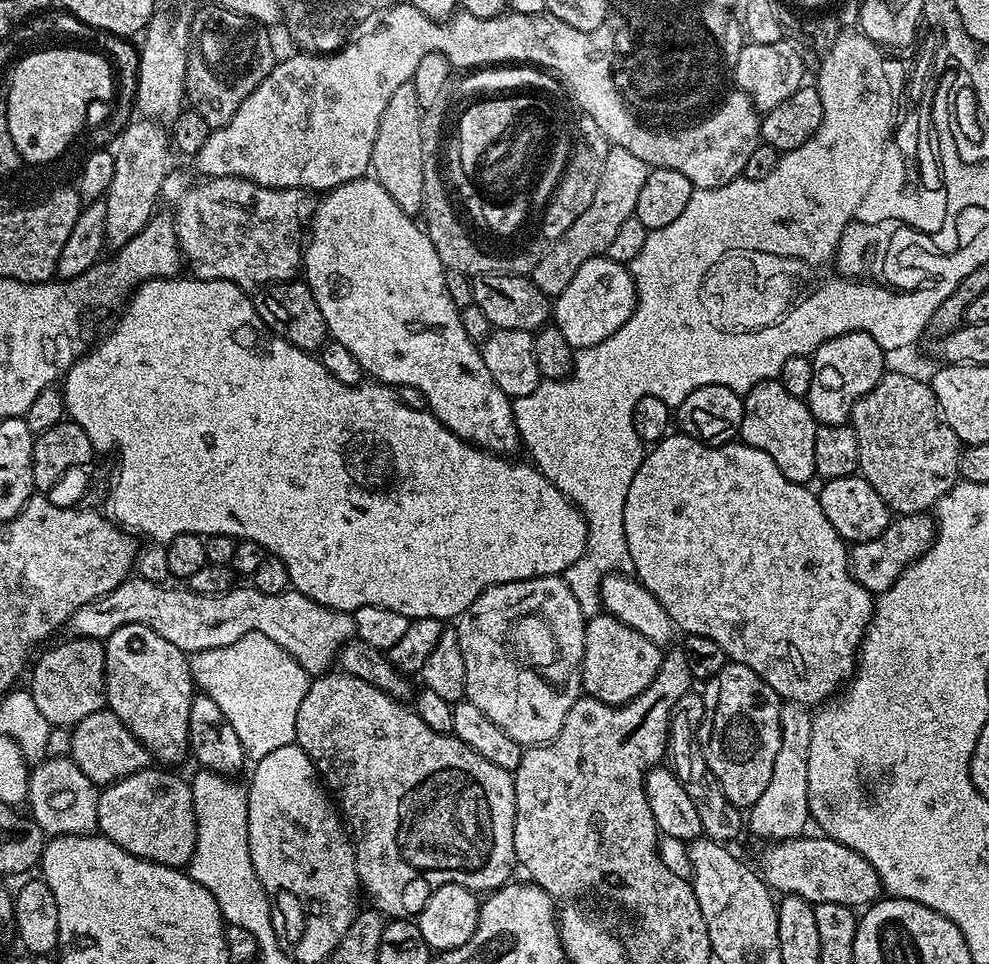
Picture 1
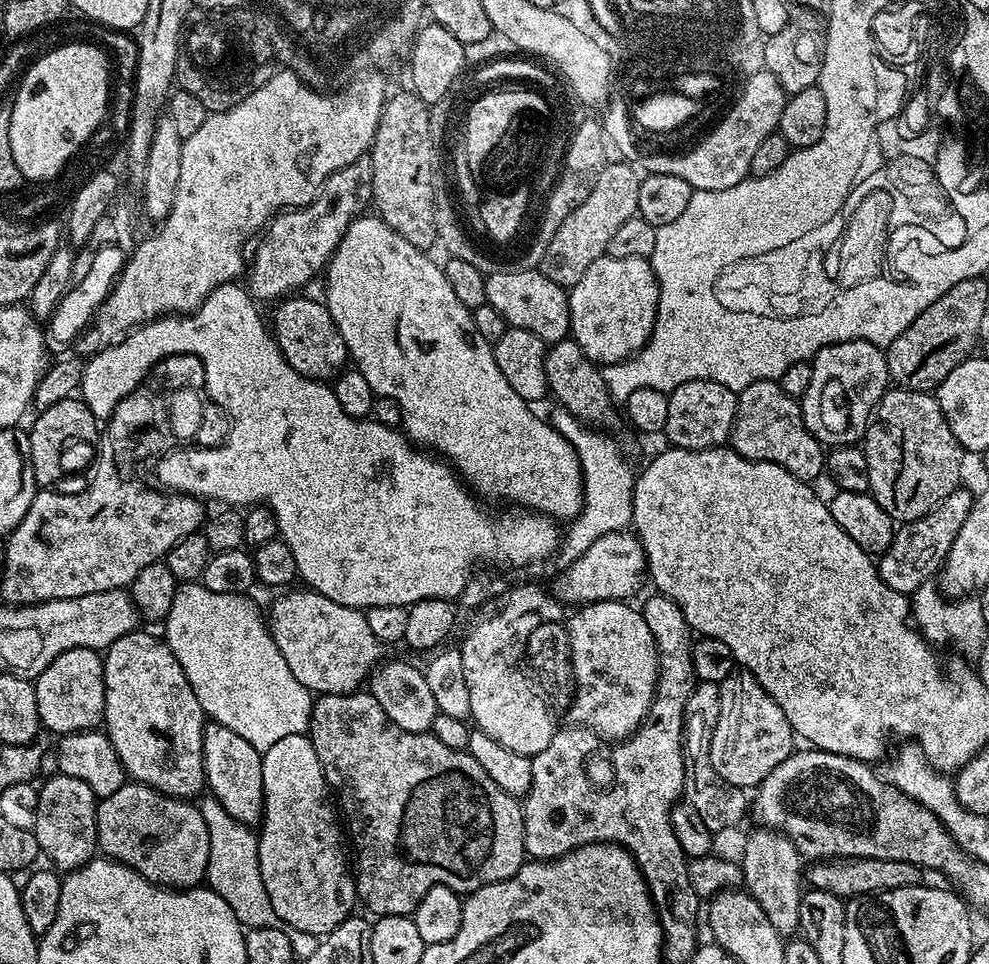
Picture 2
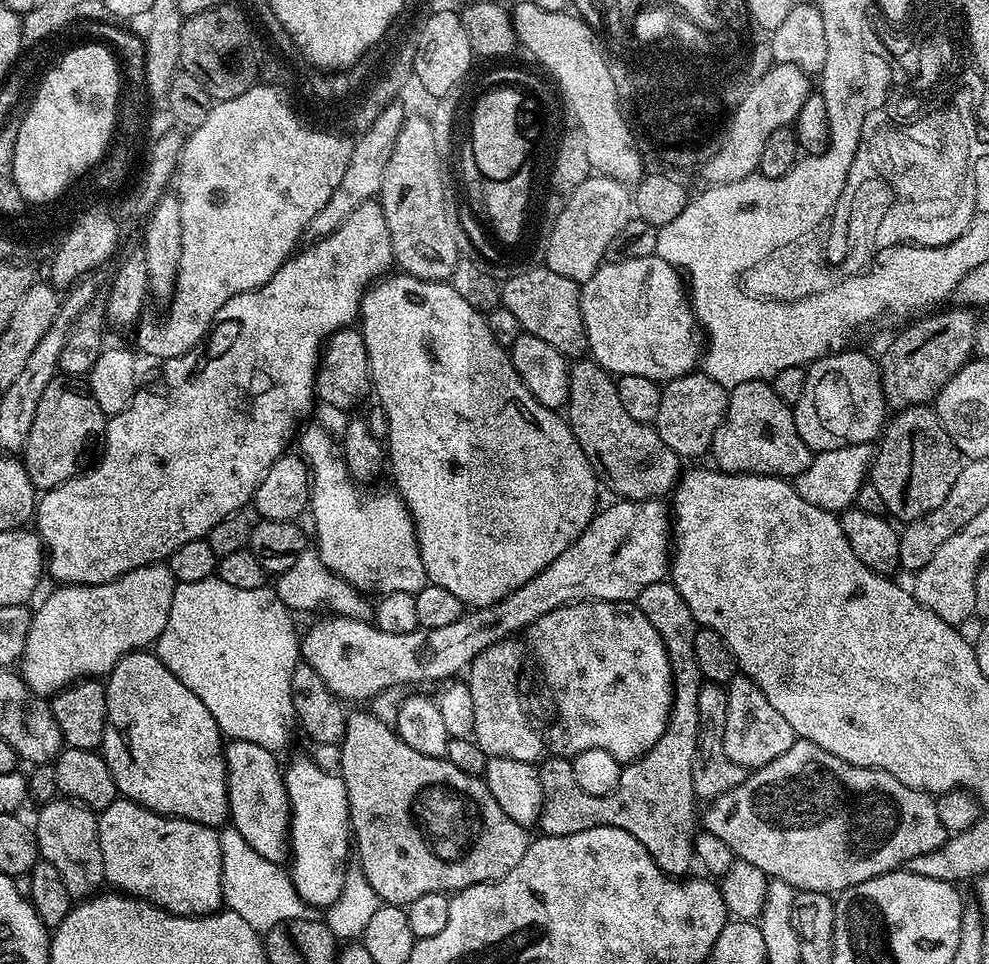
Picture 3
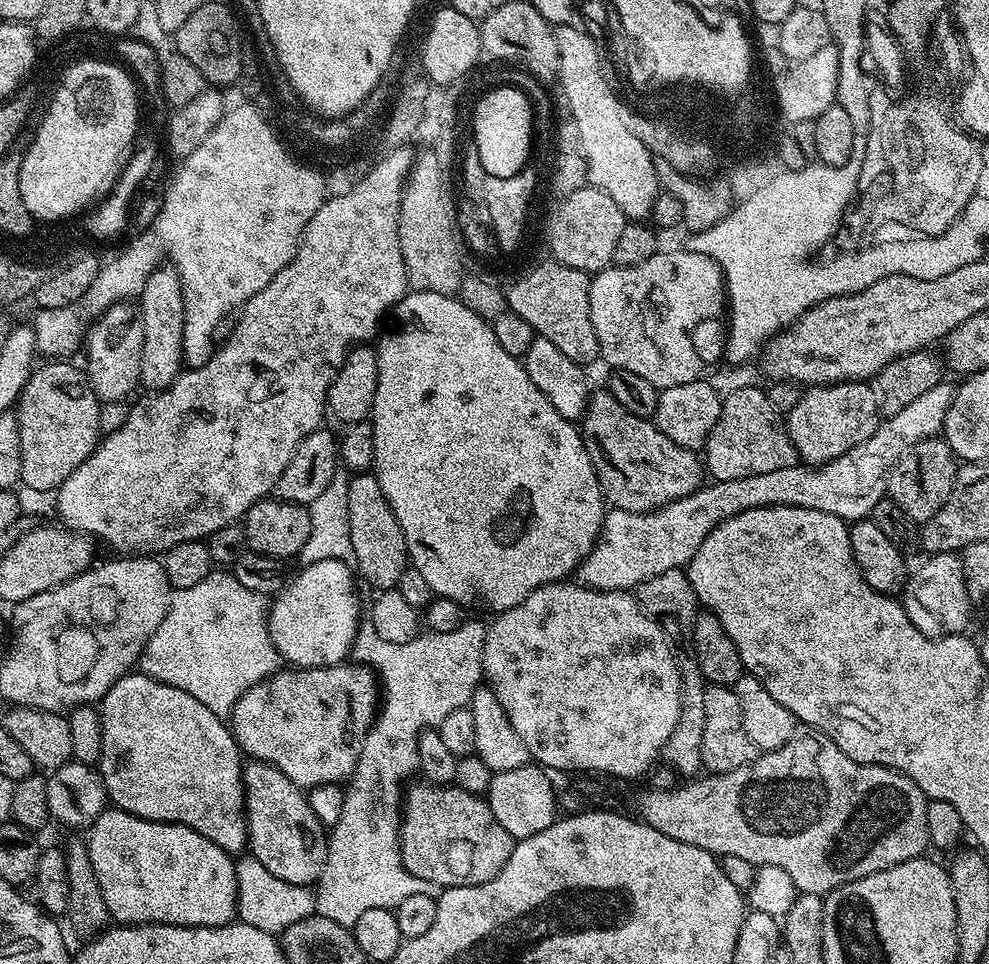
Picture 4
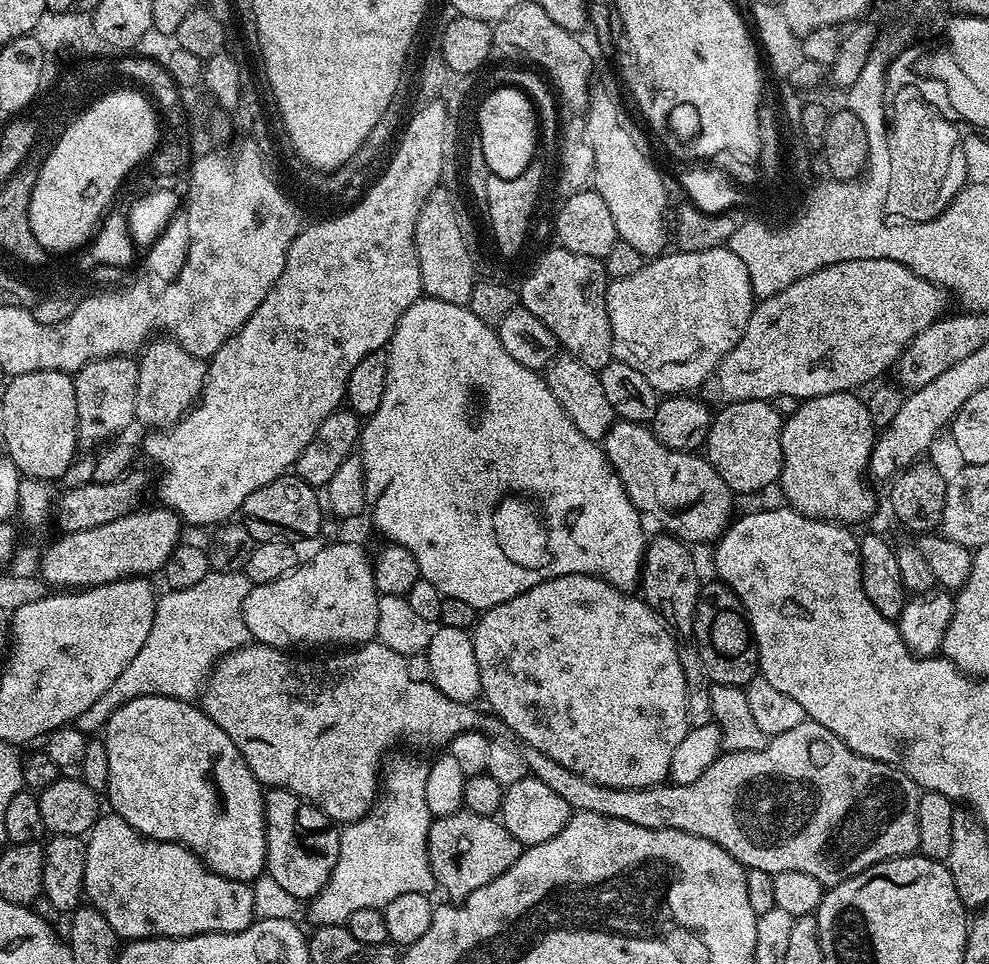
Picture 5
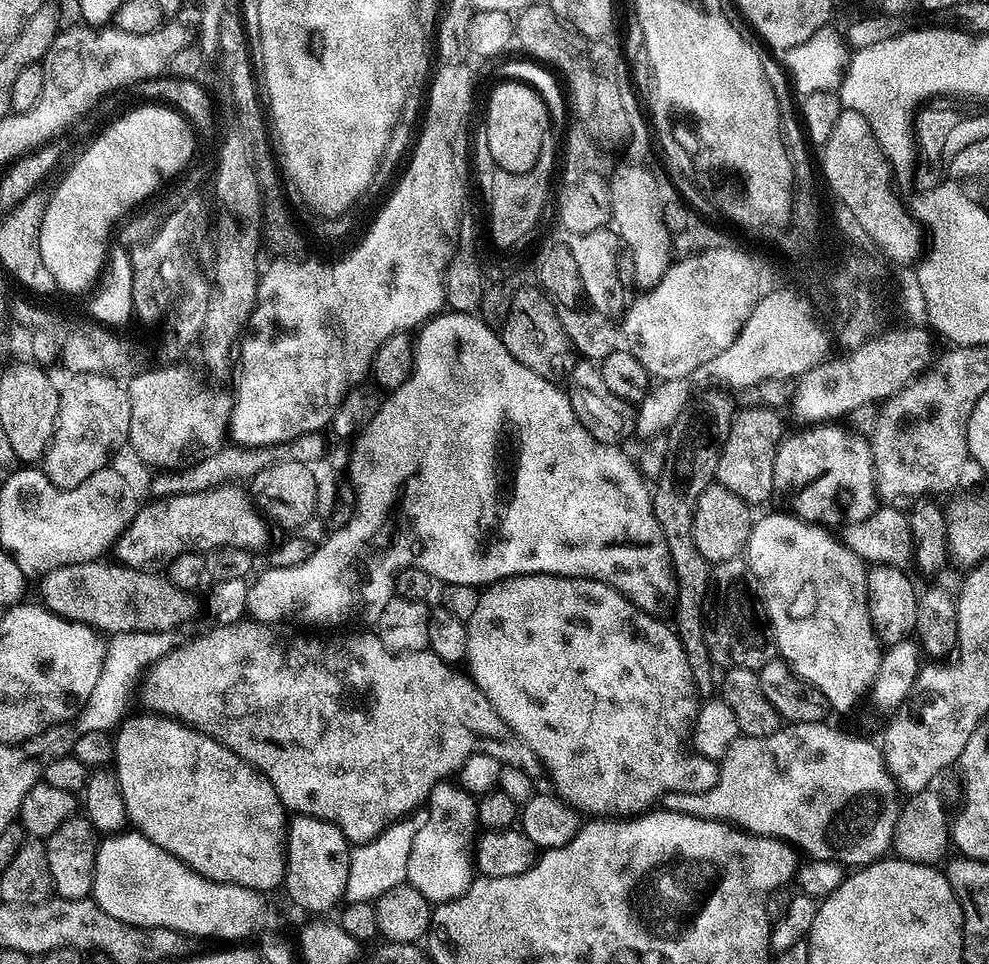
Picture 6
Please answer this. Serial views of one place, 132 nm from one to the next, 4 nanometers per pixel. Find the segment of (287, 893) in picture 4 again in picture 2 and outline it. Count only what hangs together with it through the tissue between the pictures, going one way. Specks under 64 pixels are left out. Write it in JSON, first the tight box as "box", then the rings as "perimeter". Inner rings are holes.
{"box":[199,798,277,928],"perimeter":[[[211,798],[199,801],[202,822],[210,834],[210,858],[208,859],[207,887],[234,910],[241,924],[248,928],[270,928],[277,923],[274,906],[270,906],[270,894],[262,886],[262,870],[258,866],[258,836],[249,825],[238,822],[226,814],[222,802]]]}

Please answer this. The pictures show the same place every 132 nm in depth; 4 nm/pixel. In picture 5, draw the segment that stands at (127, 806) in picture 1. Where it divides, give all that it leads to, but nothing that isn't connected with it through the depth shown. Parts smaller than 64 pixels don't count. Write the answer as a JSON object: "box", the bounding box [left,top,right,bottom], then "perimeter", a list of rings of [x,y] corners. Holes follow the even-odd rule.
{"box":[84,814,254,941],"perimeter":[[[101,814],[86,836],[84,896],[114,926],[125,941],[146,940],[153,936],[197,936],[207,932],[241,932],[254,923],[254,894],[243,880],[227,880],[214,874],[181,844],[151,840],[115,814]]]}

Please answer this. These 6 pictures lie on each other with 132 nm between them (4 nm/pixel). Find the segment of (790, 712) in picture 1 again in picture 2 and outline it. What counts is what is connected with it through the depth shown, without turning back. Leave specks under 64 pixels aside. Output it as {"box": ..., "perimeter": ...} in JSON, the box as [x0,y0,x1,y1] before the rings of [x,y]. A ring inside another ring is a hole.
{"box":[738,826,802,938],"perimeter":[[[763,826],[755,829],[744,840],[744,853],[738,856],[742,873],[743,887],[755,898],[766,918],[779,930],[781,936],[788,938],[799,929],[802,914],[802,857],[796,844],[783,832]]]}

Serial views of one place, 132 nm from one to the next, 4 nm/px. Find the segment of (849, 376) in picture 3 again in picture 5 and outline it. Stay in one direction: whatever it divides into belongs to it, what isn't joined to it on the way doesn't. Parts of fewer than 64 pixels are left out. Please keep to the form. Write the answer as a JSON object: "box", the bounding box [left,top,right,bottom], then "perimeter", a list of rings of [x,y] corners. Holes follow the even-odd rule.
{"box":[778,391,878,526],"perimeter":[[[851,391],[810,398],[783,421],[780,430],[782,470],[778,487],[783,499],[804,516],[853,526],[870,519],[876,512],[876,496],[872,493],[873,485],[866,473],[878,432],[871,424],[865,401],[856,396],[859,395]]]}

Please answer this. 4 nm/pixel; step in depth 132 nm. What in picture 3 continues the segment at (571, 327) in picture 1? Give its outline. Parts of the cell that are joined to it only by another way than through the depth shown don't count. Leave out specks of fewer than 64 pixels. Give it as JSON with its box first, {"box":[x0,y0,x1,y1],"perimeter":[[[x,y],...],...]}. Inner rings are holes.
{"box":[580,256,698,382],"perimeter":[[[647,256],[646,258],[630,258],[630,262],[607,262],[600,265],[589,280],[585,280],[580,285],[580,305],[582,306],[582,322],[586,326],[586,338],[588,339],[588,352],[591,359],[595,360],[601,368],[612,373],[613,377],[619,378],[638,374],[638,378],[650,378],[657,382],[667,382],[669,380],[678,380],[689,375],[688,371],[692,367],[697,367],[698,352],[696,356],[696,332],[698,333],[698,321],[692,315],[692,305],[686,287],[685,277],[680,269],[675,268],[670,262],[663,260],[661,256]]]}

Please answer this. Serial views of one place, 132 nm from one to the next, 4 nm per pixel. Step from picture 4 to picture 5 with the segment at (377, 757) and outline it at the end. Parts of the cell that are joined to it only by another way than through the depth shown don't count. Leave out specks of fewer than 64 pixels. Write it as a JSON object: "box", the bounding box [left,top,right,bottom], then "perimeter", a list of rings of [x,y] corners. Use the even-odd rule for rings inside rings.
{"box":[306,756,437,926],"perimeter":[[[395,756],[383,765],[378,799],[372,809],[360,820],[340,828],[338,862],[334,862],[334,870],[324,889],[312,897],[306,908],[307,919],[312,919],[313,925],[344,926],[347,925],[350,914],[354,914],[354,910],[383,909],[385,904],[394,902],[394,898],[402,894],[428,894],[431,893],[431,888],[437,887],[428,861],[428,831],[434,819],[430,806],[426,806],[426,774],[429,761],[415,760],[412,756]]]}

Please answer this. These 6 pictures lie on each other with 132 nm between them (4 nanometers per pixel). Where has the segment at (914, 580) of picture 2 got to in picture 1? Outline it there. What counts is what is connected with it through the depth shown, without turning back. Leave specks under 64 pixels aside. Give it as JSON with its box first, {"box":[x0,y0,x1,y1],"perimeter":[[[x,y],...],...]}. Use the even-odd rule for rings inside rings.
{"box":[848,515,936,594],"perimeter":[[[897,515],[894,522],[878,538],[870,542],[852,544],[848,553],[848,569],[866,591],[879,594],[886,591],[901,574],[920,556],[928,553],[928,548],[936,538],[936,522],[931,515]]]}

